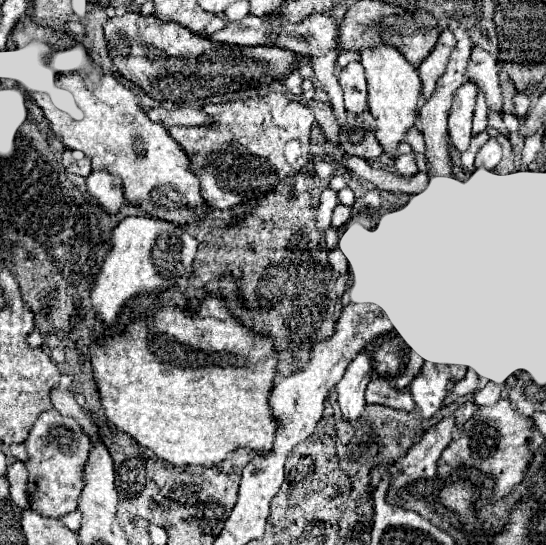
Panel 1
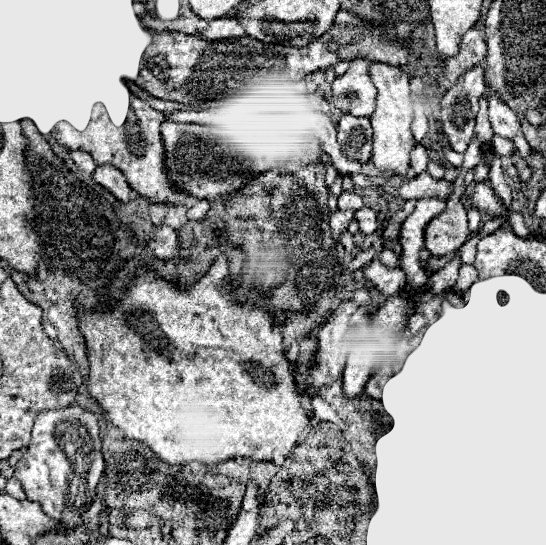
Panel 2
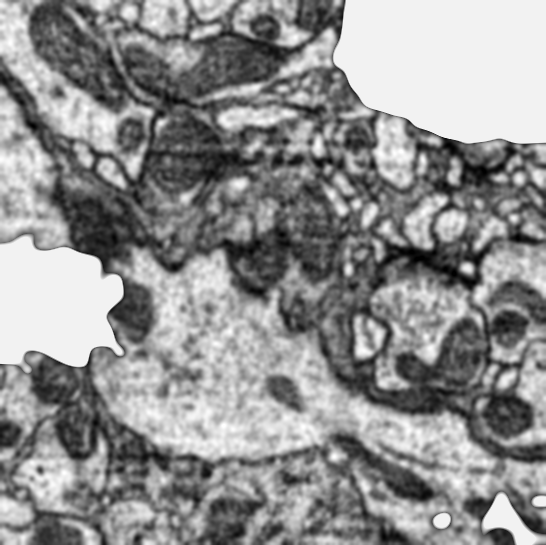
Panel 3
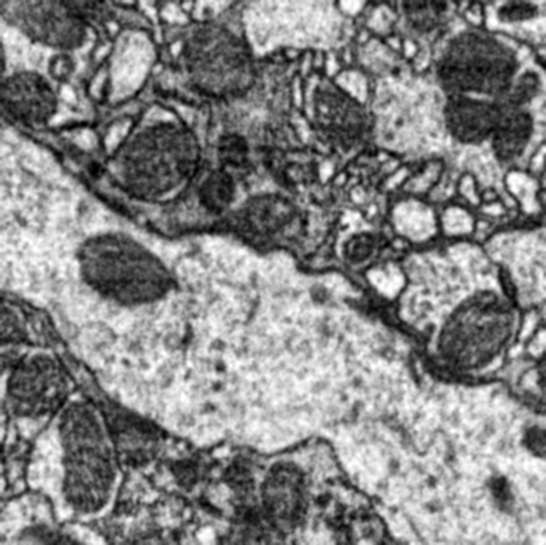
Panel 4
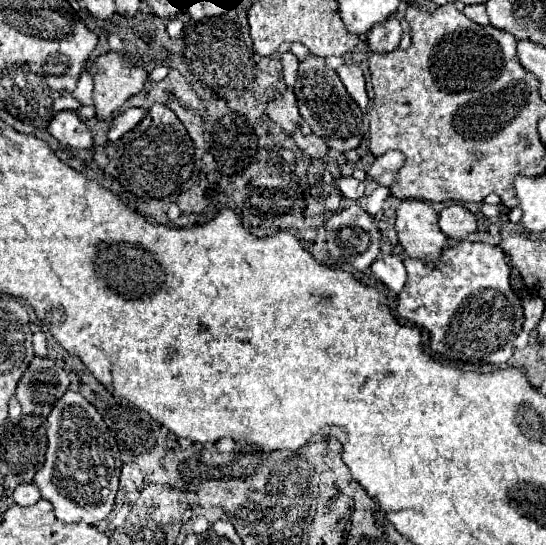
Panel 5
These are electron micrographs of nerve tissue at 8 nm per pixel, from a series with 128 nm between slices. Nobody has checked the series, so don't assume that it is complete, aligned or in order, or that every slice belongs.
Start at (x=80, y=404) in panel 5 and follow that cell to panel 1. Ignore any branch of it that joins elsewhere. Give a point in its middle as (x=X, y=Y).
(x=58, y=447)

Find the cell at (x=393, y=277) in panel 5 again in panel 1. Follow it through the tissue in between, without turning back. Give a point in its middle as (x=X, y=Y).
(x=351, y=390)

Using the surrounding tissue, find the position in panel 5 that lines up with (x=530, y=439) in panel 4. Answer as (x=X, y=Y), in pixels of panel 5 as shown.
(x=530, y=439)

